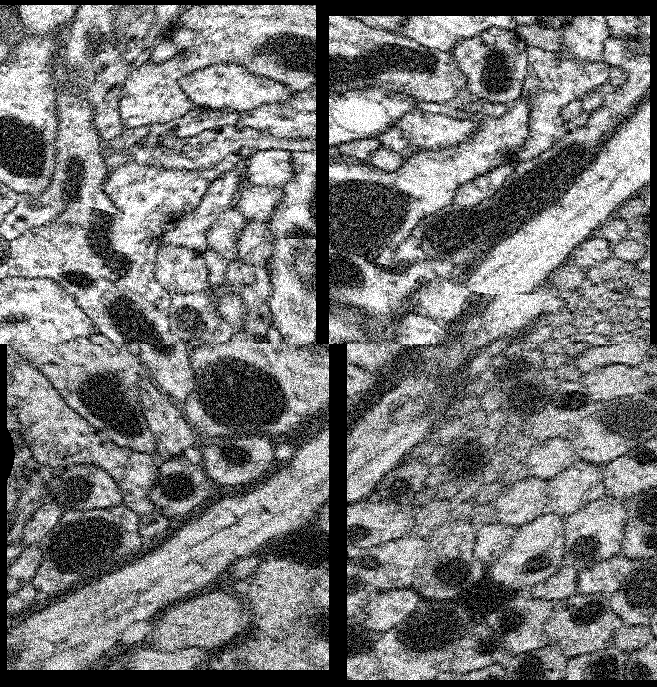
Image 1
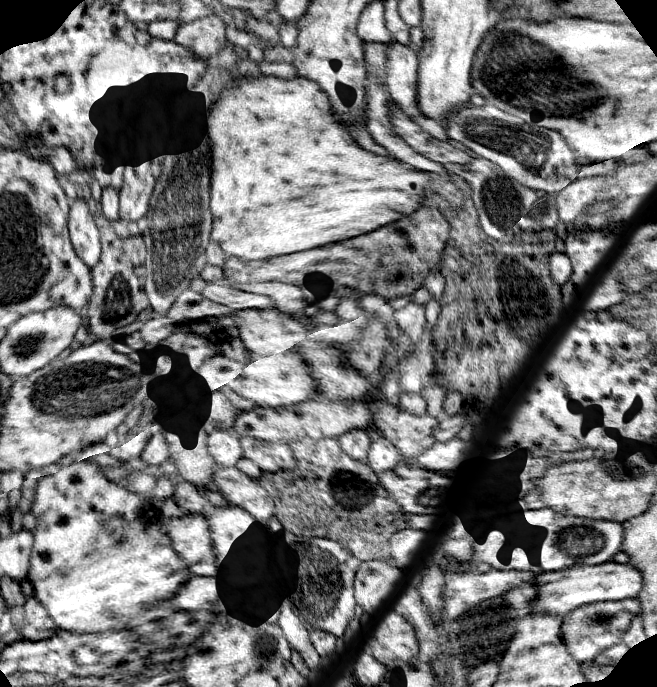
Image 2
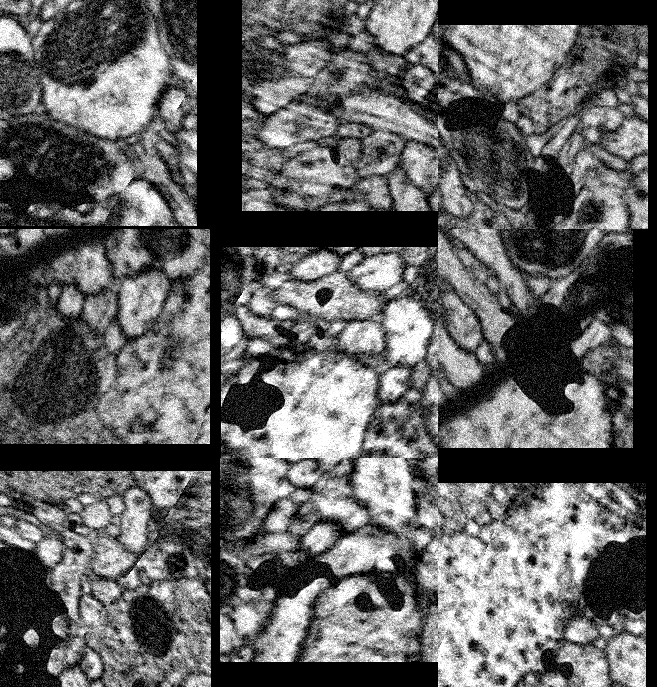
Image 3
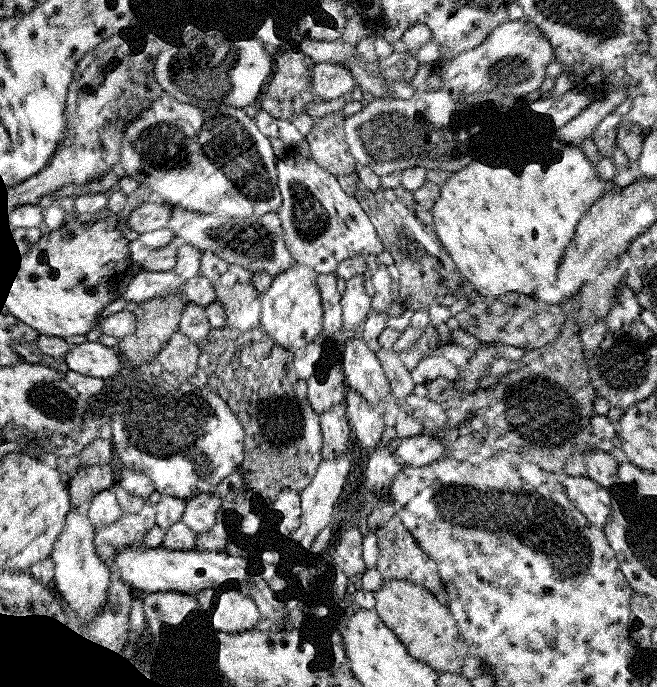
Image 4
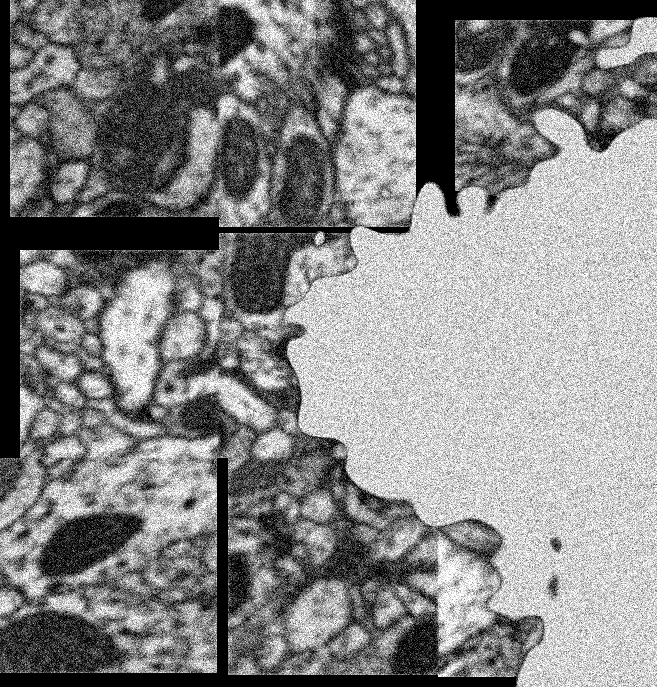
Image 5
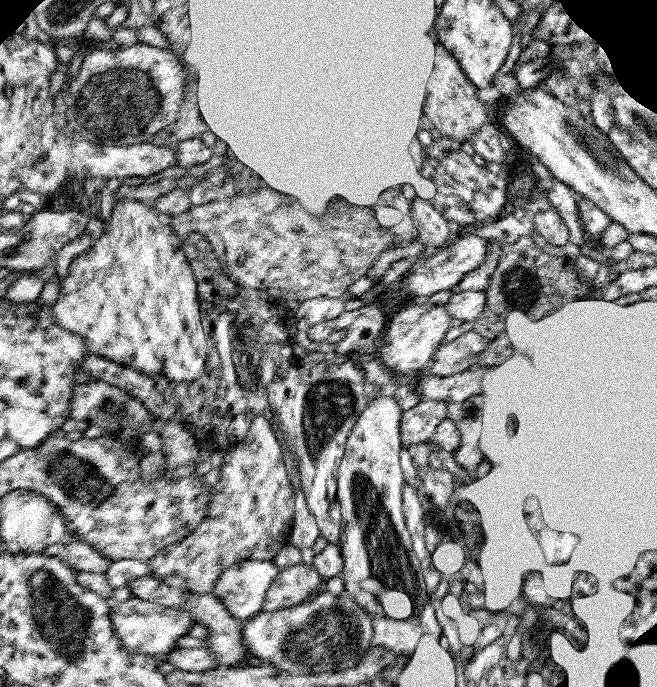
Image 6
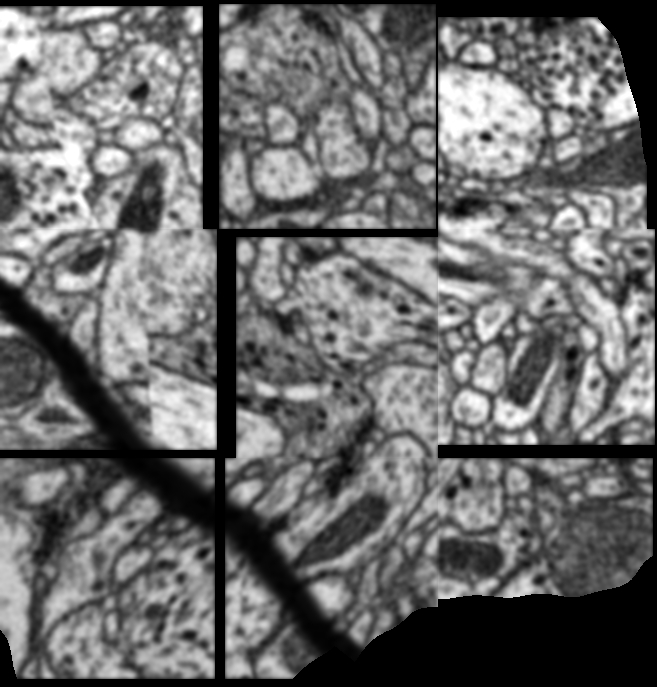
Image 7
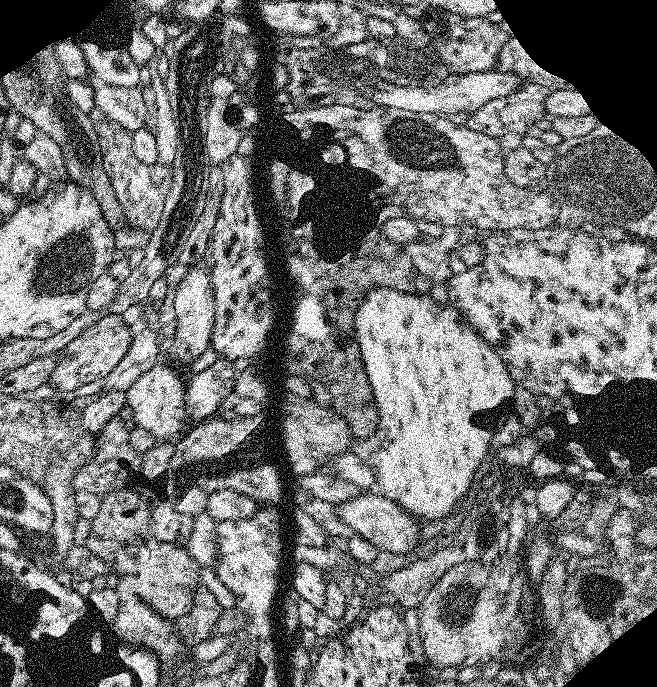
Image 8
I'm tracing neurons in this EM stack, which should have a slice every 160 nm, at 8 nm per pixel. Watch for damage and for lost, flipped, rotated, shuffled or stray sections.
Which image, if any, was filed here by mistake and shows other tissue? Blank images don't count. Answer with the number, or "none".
1

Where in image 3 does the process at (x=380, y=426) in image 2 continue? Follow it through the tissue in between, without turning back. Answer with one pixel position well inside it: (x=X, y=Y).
(x=113, y=558)

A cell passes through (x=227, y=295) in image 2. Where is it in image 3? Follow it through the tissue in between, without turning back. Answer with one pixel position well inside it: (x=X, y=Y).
(x=598, y=120)

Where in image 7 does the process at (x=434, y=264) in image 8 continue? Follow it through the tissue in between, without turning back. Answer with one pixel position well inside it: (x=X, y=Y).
(x=281, y=496)

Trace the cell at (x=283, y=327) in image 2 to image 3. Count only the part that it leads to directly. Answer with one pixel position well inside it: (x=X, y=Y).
(x=637, y=136)

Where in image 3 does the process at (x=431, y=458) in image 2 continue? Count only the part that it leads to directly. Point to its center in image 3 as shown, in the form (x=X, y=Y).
(x=138, y=505)

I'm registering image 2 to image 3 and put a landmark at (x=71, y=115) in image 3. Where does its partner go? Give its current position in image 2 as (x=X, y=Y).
(x=11, y=409)

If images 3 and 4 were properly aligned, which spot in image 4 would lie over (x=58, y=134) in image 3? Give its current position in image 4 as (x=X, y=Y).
(x=144, y=108)

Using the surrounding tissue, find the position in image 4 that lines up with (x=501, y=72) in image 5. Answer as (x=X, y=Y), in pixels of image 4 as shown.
(x=164, y=104)

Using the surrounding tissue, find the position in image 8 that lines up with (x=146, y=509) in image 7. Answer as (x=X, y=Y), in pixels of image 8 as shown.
(x=539, y=430)

